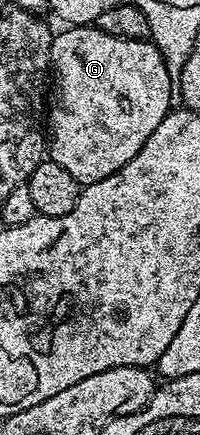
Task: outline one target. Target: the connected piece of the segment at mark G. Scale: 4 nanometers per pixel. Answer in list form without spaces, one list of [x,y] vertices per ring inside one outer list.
[[[70,25],[53,36],[50,40],[50,71],[52,82],[48,87],[48,159],[66,169],[68,173],[79,183],[85,185],[95,183],[104,177],[114,175],[124,164],[132,161],[136,153],[148,141],[148,137],[164,121],[164,117],[172,110],[170,103],[170,87],[172,91],[172,72],[166,68],[166,59],[160,53],[160,49],[145,39],[125,39],[124,37],[112,37],[93,25]]]

